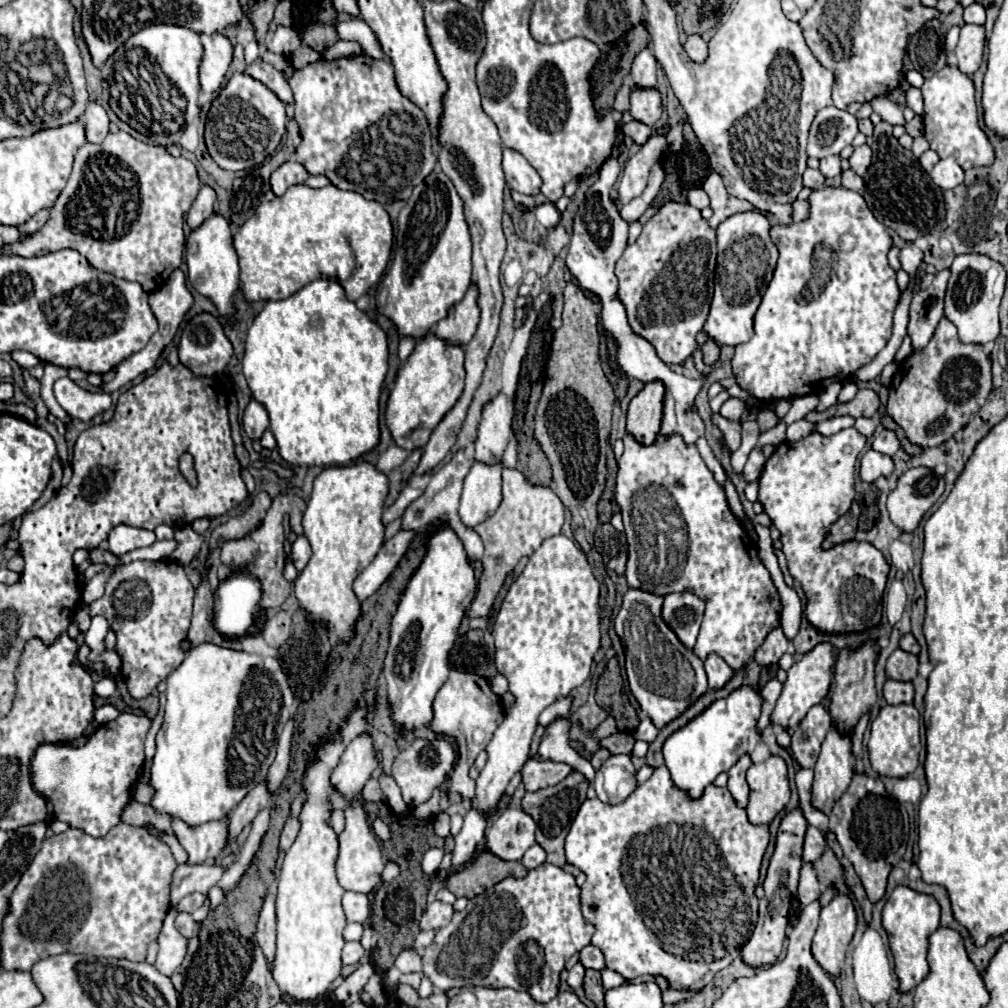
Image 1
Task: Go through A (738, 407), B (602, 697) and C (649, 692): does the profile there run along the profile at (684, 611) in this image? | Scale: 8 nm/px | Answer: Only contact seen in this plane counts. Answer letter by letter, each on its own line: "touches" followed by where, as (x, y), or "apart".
A: apart
B: apart
C: touches (671, 628)

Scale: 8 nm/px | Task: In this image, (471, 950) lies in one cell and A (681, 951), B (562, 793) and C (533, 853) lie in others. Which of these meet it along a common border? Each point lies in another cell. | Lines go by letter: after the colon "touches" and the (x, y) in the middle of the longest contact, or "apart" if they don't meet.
A: touches (584, 917)
B: touches (553, 864)
C: touches (537, 866)

